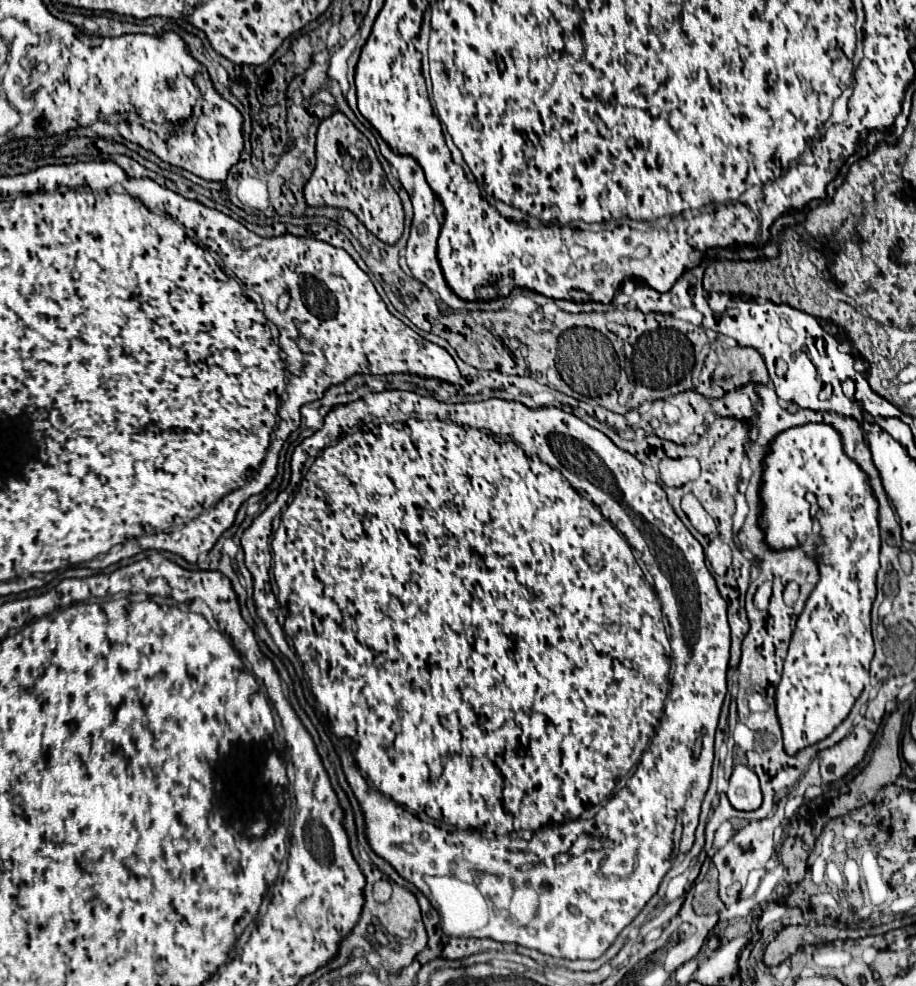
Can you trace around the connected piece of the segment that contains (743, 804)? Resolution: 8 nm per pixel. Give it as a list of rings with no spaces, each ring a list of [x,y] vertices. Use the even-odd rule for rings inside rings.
[[[735,765],[729,780],[729,802],[737,810],[755,810],[761,806],[761,788],[757,775],[745,765]]]

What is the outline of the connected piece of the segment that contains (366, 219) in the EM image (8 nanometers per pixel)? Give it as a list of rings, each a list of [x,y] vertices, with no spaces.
[[[341,112],[323,120],[317,130],[317,164],[303,194],[307,206],[311,208],[347,208],[371,234],[389,246],[403,234],[403,206],[397,192],[389,184],[369,140]]]

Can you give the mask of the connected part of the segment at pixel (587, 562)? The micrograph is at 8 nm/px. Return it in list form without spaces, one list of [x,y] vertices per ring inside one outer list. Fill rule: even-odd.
[[[387,390],[387,392],[379,392],[379,394],[367,394],[367,396],[365,396],[365,398],[361,398],[361,400],[357,400],[357,402],[351,402],[351,404],[347,404],[347,406],[337,406],[337,408],[333,408],[333,410],[331,410],[331,412],[329,412],[329,414],[327,414],[327,416],[325,416],[325,426],[323,426],[323,428],[321,428],[321,430],[319,430],[319,432],[315,432],[315,434],[313,434],[313,436],[311,436],[311,438],[307,438],[307,440],[305,440],[305,442],[301,442],[301,444],[299,444],[299,446],[297,446],[297,448],[295,448],[295,450],[294,450],[294,453],[293,453],[293,455],[292,455],[292,459],[291,459],[291,478],[290,478],[290,483],[289,483],[289,485],[288,485],[288,490],[289,490],[289,491],[290,491],[290,492],[295,492],[295,491],[296,491],[296,490],[297,490],[297,494],[295,494],[295,496],[293,496],[293,500],[291,500],[291,504],[289,504],[289,506],[287,506],[287,510],[285,510],[285,512],[283,512],[283,514],[281,514],[281,526],[279,526],[279,530],[277,530],[277,532],[275,532],[275,534],[273,534],[273,542],[271,542],[271,548],[273,548],[273,554],[275,554],[275,580],[277,580],[277,584],[281,584],[281,588],[279,588],[279,592],[277,592],[277,598],[275,598],[275,594],[273,594],[273,590],[271,590],[271,580],[269,580],[269,570],[271,570],[271,548],[269,548],[269,536],[271,536],[271,522],[273,522],[273,518],[275,518],[275,516],[277,516],[277,514],[279,514],[279,512],[281,512],[281,508],[283,508],[283,506],[285,506],[285,505],[287,505],[287,503],[288,503],[288,501],[289,501],[289,497],[283,497],[283,495],[282,495],[282,494],[283,494],[283,493],[279,493],[279,495],[278,495],[278,496],[277,496],[277,499],[276,499],[276,500],[275,500],[275,502],[273,502],[273,504],[269,504],[269,506],[267,506],[267,510],[265,510],[265,512],[263,512],[263,514],[259,514],[259,516],[257,516],[257,518],[255,518],[255,522],[253,522],[253,524],[251,524],[251,526],[249,526],[249,528],[247,528],[247,530],[245,530],[245,534],[243,534],[243,538],[241,538],[241,546],[243,546],[243,552],[245,552],[245,564],[247,564],[247,568],[249,568],[249,572],[251,572],[251,574],[253,574],[253,582],[255,582],[255,594],[253,594],[253,598],[255,598],[255,604],[257,604],[257,612],[259,612],[259,616],[261,616],[261,618],[263,618],[263,622],[265,622],[265,626],[267,626],[267,630],[269,630],[269,634],[271,634],[271,636],[272,636],[272,640],[273,640],[273,642],[274,642],[274,643],[275,643],[275,645],[276,645],[276,646],[277,646],[277,647],[278,647],[278,649],[279,649],[279,650],[280,650],[280,652],[281,652],[281,653],[282,653],[282,654],[283,654],[283,655],[284,655],[284,656],[285,656],[285,657],[286,657],[286,658],[287,658],[287,659],[288,659],[288,660],[289,660],[289,661],[290,661],[290,662],[291,662],[291,663],[292,663],[292,665],[293,665],[293,667],[294,667],[294,669],[295,669],[295,672],[296,672],[296,675],[297,675],[297,676],[298,676],[298,677],[300,677],[300,678],[301,678],[301,676],[304,676],[304,670],[303,670],[303,668],[305,668],[305,672],[307,672],[307,676],[309,676],[309,678],[311,678],[311,684],[313,684],[313,694],[315,694],[315,700],[316,700],[316,705],[317,705],[317,708],[318,708],[318,710],[320,710],[320,711],[321,711],[321,712],[323,712],[323,714],[324,714],[324,715],[325,715],[325,716],[326,716],[326,718],[327,718],[327,720],[328,720],[328,721],[327,721],[327,722],[328,722],[328,723],[329,723],[329,726],[330,726],[330,728],[331,728],[331,729],[330,729],[330,731],[331,731],[331,732],[333,732],[333,734],[335,734],[335,736],[337,736],[337,738],[339,738],[339,740],[341,740],[341,742],[343,742],[343,744],[345,744],[345,746],[347,746],[347,750],[349,750],[349,751],[346,751],[346,750],[341,750],[341,751],[340,751],[340,752],[339,752],[339,757],[340,757],[340,759],[341,759],[341,763],[342,763],[342,766],[343,766],[343,770],[345,770],[345,774],[347,774],[347,782],[349,782],[349,784],[351,784],[351,788],[353,788],[353,794],[355,794],[355,796],[357,796],[357,800],[359,800],[359,804],[361,804],[361,808],[363,808],[363,812],[365,812],[365,822],[367,822],[367,840],[369,840],[369,842],[371,842],[371,848],[373,848],[373,850],[375,850],[375,854],[379,854],[379,856],[381,856],[381,858],[385,858],[385,860],[387,860],[387,862],[389,862],[389,864],[391,864],[391,866],[393,866],[393,868],[395,868],[395,870],[397,870],[397,872],[399,872],[399,874],[401,874],[401,876],[403,876],[403,878],[405,878],[405,880],[407,880],[407,882],[413,882],[413,884],[415,884],[415,886],[417,886],[417,888],[419,888],[419,890],[421,890],[421,892],[423,892],[423,894],[425,894],[425,896],[427,896],[427,898],[429,898],[429,886],[427,886],[427,884],[425,884],[425,876],[427,876],[427,874],[431,874],[431,876],[437,876],[437,874],[439,874],[439,876],[455,876],[455,878],[459,878],[459,880],[463,880],[463,882],[469,882],[469,884],[475,884],[475,886],[477,886],[477,888],[479,888],[479,892],[481,892],[481,894],[483,894],[483,898],[485,898],[485,900],[487,900],[487,906],[489,906],[489,920],[487,920],[487,924],[485,924],[485,926],[481,926],[481,928],[475,928],[475,938],[491,938],[491,940],[497,940],[497,942],[515,942],[515,944],[521,944],[521,946],[527,946],[527,948],[535,948],[535,950],[539,950],[539,952],[543,952],[543,954],[547,954],[547,956],[555,956],[555,958],[567,958],[567,960],[577,960],[577,958],[583,958],[583,960],[595,960],[595,958],[599,958],[599,956],[601,956],[601,954],[605,954],[605,950],[607,950],[607,948],[609,948],[609,946],[611,946],[611,944],[613,944],[613,942],[615,942],[615,940],[617,940],[617,936],[619,936],[619,932],[621,932],[621,930],[623,930],[623,928],[625,928],[625,926],[629,926],[629,924],[631,924],[631,922],[633,922],[633,918],[635,918],[635,916],[637,916],[637,914],[639,914],[639,912],[641,912],[641,910],[643,910],[643,908],[645,908],[645,904],[647,904],[647,902],[649,902],[649,900],[651,900],[651,898],[653,898],[653,896],[655,896],[655,894],[657,894],[657,890],[659,890],[659,884],[661,884],[661,880],[663,880],[663,876],[665,876],[665,874],[667,874],[667,872],[669,872],[669,870],[671,870],[671,866],[673,866],[673,862],[675,862],[675,858],[677,858],[677,854],[685,854],[685,852],[689,852],[689,850],[691,850],[691,846],[693,846],[693,842],[695,842],[695,830],[697,830],[697,824],[699,824],[699,814],[701,814],[701,802],[703,802],[703,796],[705,796],[705,792],[707,792],[707,788],[709,788],[709,785],[710,785],[710,781],[711,781],[711,773],[712,773],[712,764],[713,764],[713,759],[714,759],[714,742],[715,742],[715,733],[716,733],[716,730],[717,730],[717,727],[718,727],[718,722],[719,722],[719,712],[721,712],[721,706],[723,706],[723,698],[725,698],[725,692],[727,692],[727,684],[725,684],[725,682],[727,682],[727,668],[729,668],[729,646],[731,646],[731,632],[729,632],[729,624],[727,624],[727,602],[725,602],[725,600],[723,600],[723,598],[721,598],[721,594],[719,594],[719,590],[717,590],[717,584],[715,584],[715,578],[713,578],[713,576],[711,576],[711,574],[709,574],[709,570],[707,570],[707,566],[705,566],[705,558],[703,558],[703,548],[701,548],[701,544],[699,544],[699,540],[695,540],[695,536],[693,536],[693,534],[691,534],[691,532],[689,532],[689,530],[687,530],[687,526],[685,526],[685,524],[683,524],[683,522],[681,522],[681,520],[679,520],[679,516],[677,516],[677,514],[675,514],[675,510],[673,510],[673,506],[671,506],[671,504],[669,504],[669,500],[667,500],[667,494],[665,494],[665,490],[663,490],[663,488],[661,488],[661,484],[657,484],[657,482],[649,482],[649,480],[647,480],[647,478],[645,478],[645,476],[643,476],[643,464],[641,464],[641,462],[639,462],[639,460],[637,460],[637,458],[635,458],[635,456],[633,456],[633,454],[629,454],[629,452],[625,452],[625,450],[621,450],[621,448],[617,448],[617,446],[615,446],[615,444],[613,444],[613,442],[611,442],[611,440],[609,440],[609,438],[607,438],[607,436],[605,436],[605,434],[603,434],[603,432],[599,432],[599,430],[595,430],[595,428],[591,428],[591,426],[589,426],[589,424],[585,424],[585,422],[583,422],[583,420],[579,420],[579,418],[575,418],[575,416],[573,416],[573,414],[567,414],[567,412],[563,412],[563,410],[559,410],[559,408],[539,408],[539,410],[531,410],[531,408],[527,408],[527,406],[523,406],[523,404],[519,404],[519,402],[505,402],[505,400],[497,400],[497,398],[491,398],[491,400],[483,400],[483,402],[469,402],[469,404],[445,404],[445,402],[437,402],[437,400],[435,400],[435,398],[423,398],[423,396],[419,396],[419,394],[415,394],[415,392],[401,392],[401,390]],[[304,456],[315,456],[315,462],[313,462],[313,464],[311,464],[311,466],[303,466],[303,464],[302,464],[302,462],[300,462],[300,460],[303,460],[303,459],[302,459],[302,458],[301,458],[301,457],[304,457]],[[577,486],[581,486],[581,488],[583,488],[583,492],[585,492],[585,494],[583,494],[583,496],[585,496],[585,498],[589,498],[589,500],[591,500],[591,502],[589,502],[589,500],[585,500],[585,498],[583,498],[583,496],[579,496],[579,492],[577,492],[577,490],[579,490],[579,488],[577,488]],[[277,600],[279,600],[279,604],[281,604],[281,610],[283,610],[283,612],[285,612],[285,624],[283,624],[283,626],[281,626],[281,624],[279,624],[279,620],[277,620],[277,612],[279,612],[279,604],[277,604]],[[285,632],[287,632],[287,636],[291,636],[291,638],[293,638],[293,646],[295,646],[295,652],[297,652],[297,654],[295,654],[295,652],[293,652],[293,648],[291,648],[291,646],[289,646],[289,644],[287,644],[287,638],[285,638]],[[593,802],[605,802],[605,804],[601,804],[601,806],[597,806],[597,808],[595,808],[595,810],[591,810],[591,808],[593,808]],[[677,816],[681,816],[681,820],[683,820],[683,834],[681,834],[681,840],[679,840],[679,850],[677,850],[677,854],[675,854],[675,846],[673,846],[673,830],[675,830],[675,824],[677,824]],[[517,830],[533,830],[533,842],[527,842],[527,840],[521,840],[521,838],[511,838],[511,836],[507,836],[507,834],[509,834],[509,832],[517,832]],[[481,832],[493,832],[493,834],[497,834],[497,836],[487,836],[487,838],[483,838],[483,836],[481,836]],[[585,832],[587,832],[587,834],[597,834],[597,836],[601,836],[601,838],[607,838],[607,840],[611,840],[611,842],[613,842],[613,846],[603,846],[603,848],[599,848],[599,850],[589,850],[589,852],[585,852],[585,854],[581,854],[581,856],[579,856],[579,858],[569,858],[569,860],[567,860],[567,862],[573,862],[573,864],[557,864],[557,862],[555,862],[555,856],[559,856],[559,854],[565,854],[565,852],[567,852],[567,850],[569,850],[569,848],[571,848],[571,844],[573,844],[573,842],[575,842],[575,840],[577,840],[577,838],[579,838],[579,834],[585,834]]]

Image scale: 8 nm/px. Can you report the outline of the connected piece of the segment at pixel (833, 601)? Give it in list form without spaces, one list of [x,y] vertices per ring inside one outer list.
[[[803,424],[793,426],[779,432],[771,442],[771,452],[765,456],[765,542],[773,550],[791,550],[795,546],[805,546],[807,542],[799,542],[799,530],[793,530],[793,514],[787,514],[787,508],[795,508],[803,512],[803,518],[811,518],[809,502],[805,494],[811,492],[817,496],[821,512],[817,514],[817,522],[821,524],[819,540],[815,542],[817,566],[819,566],[819,582],[811,596],[807,598],[807,606],[797,620],[797,628],[793,632],[789,652],[783,666],[783,678],[775,692],[777,718],[785,738],[785,752],[795,756],[799,750],[817,744],[827,738],[851,712],[855,700],[863,692],[869,682],[869,664],[873,658],[873,638],[871,638],[871,604],[876,598],[876,578],[879,570],[879,524],[877,524],[877,500],[869,492],[869,482],[865,480],[865,472],[853,460],[849,460],[841,446],[841,436],[835,428],[827,424]]]

